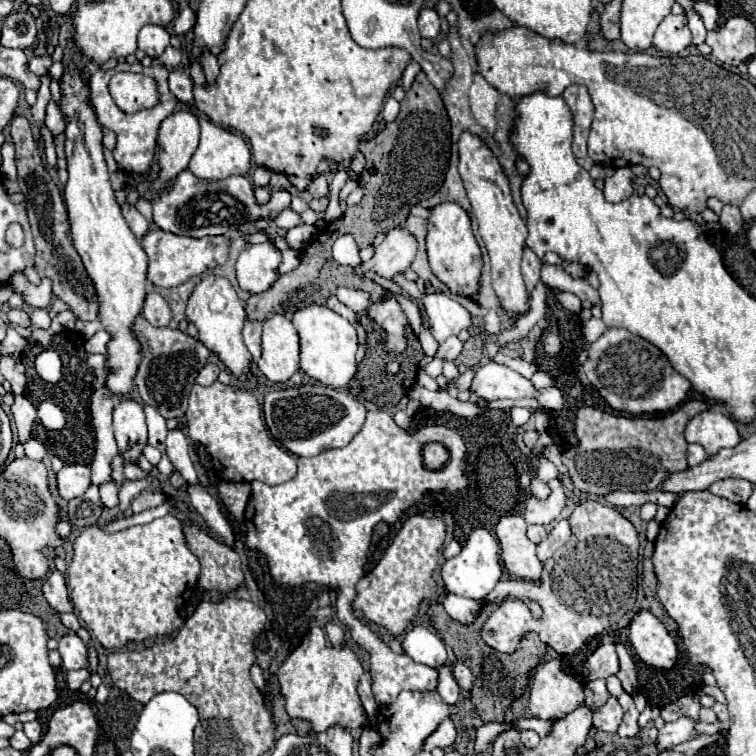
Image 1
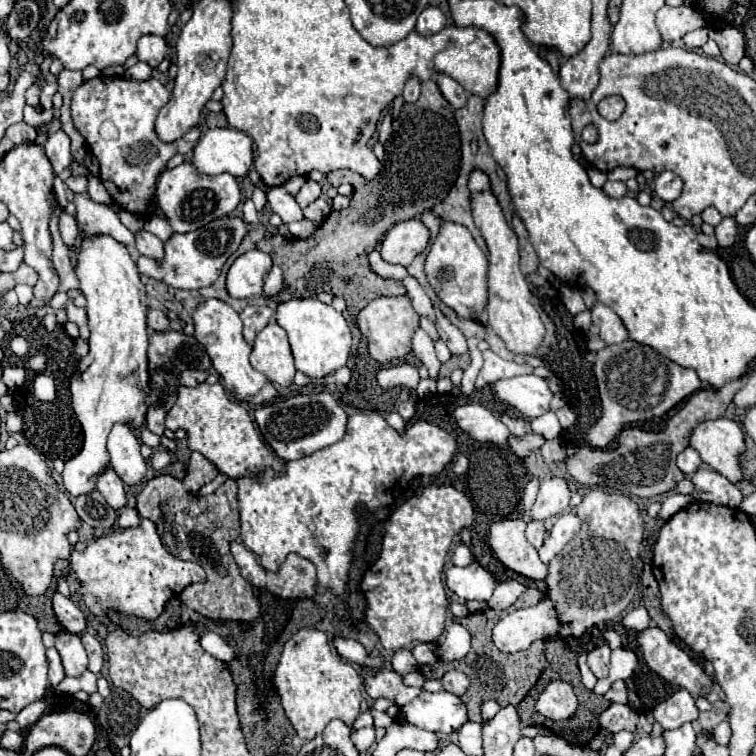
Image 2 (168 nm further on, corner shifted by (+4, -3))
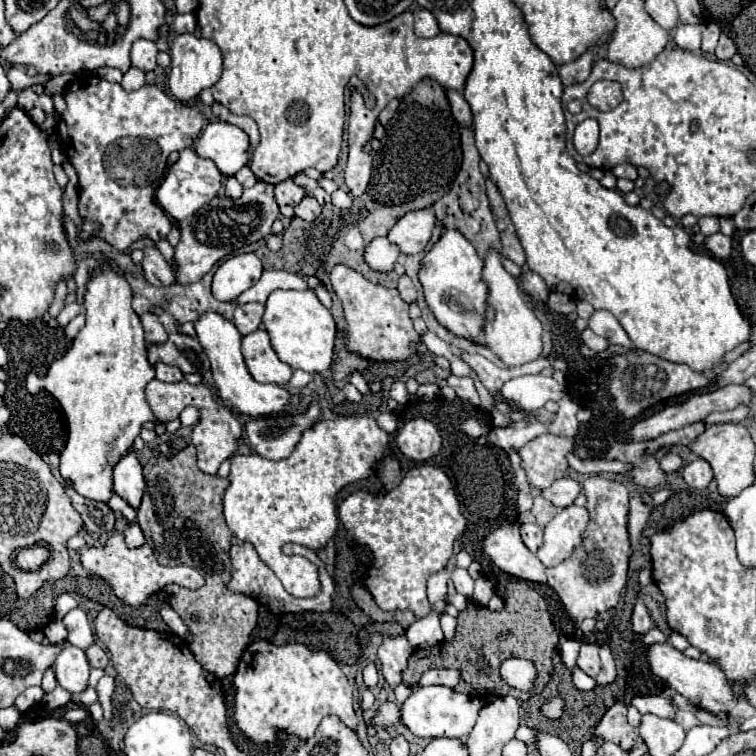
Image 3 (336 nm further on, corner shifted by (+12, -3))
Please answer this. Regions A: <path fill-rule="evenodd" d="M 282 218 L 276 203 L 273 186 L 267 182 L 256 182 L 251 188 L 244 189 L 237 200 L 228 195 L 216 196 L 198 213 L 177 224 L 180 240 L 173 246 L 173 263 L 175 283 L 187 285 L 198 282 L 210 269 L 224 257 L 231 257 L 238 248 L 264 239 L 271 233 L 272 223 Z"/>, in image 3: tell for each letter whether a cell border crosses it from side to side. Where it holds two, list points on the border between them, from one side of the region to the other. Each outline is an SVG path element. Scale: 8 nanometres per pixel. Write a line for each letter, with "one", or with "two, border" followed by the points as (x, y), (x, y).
A: one

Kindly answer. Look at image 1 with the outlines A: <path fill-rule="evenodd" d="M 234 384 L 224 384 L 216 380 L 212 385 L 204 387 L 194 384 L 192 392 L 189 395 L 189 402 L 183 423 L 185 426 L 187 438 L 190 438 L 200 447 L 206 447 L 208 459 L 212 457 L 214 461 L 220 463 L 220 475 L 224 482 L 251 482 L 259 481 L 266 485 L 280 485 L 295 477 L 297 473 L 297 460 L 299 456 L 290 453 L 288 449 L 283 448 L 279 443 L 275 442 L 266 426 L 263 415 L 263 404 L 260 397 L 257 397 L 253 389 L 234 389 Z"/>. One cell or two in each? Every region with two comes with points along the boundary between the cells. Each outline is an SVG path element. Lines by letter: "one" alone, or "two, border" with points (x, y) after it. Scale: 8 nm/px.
A: one

